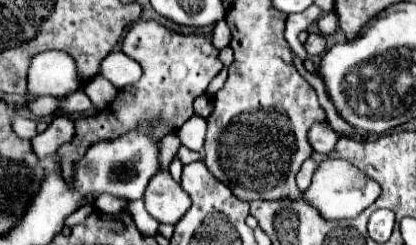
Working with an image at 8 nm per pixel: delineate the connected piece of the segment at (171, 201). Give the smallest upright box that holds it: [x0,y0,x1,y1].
[144,172,190,224]

